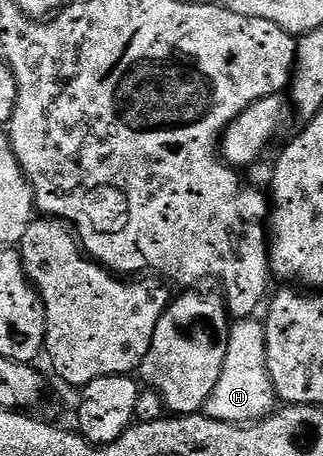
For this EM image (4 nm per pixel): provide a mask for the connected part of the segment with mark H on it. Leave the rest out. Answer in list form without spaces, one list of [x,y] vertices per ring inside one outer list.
[[[254,317],[239,319],[231,326],[224,369],[220,373],[220,381],[216,381],[216,389],[212,389],[212,397],[208,397],[204,408],[205,414],[214,419],[245,425],[257,423],[275,410],[274,385],[266,364],[266,329],[256,320]]]

